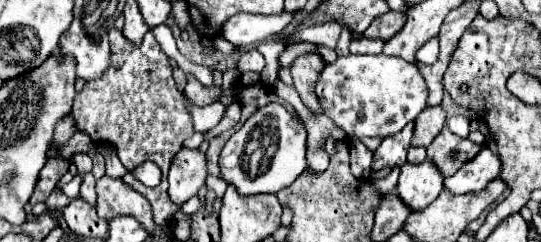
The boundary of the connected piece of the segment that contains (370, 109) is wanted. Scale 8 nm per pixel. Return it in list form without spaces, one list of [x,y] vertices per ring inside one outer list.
[[[339,56],[335,62],[325,64],[317,80],[317,98],[337,126],[341,126],[349,138],[365,136],[391,136],[407,122],[413,122],[417,114],[427,106],[427,84],[415,62],[403,58],[379,56]]]

